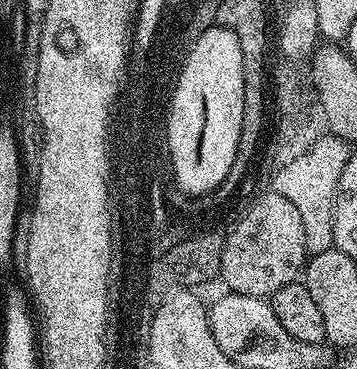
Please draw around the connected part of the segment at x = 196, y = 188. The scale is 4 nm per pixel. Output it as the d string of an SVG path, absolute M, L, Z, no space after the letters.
M213 25L202 31L193 42L193 57L189 57L189 69L185 69L185 77L181 77L181 89L177 89L177 105L173 105L173 121L169 125L169 134L173 136L170 162L181 190L192 197L202 197L220 187L235 163L245 110L245 72L243 51L239 47L239 39L235 39L235 31Z

